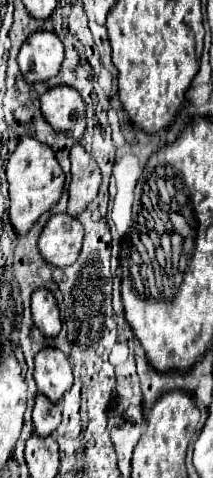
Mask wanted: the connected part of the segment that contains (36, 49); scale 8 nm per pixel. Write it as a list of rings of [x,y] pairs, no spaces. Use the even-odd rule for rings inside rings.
[[[36,32],[24,42],[16,60],[20,74],[28,84],[46,82],[60,72],[64,48],[54,32]]]

